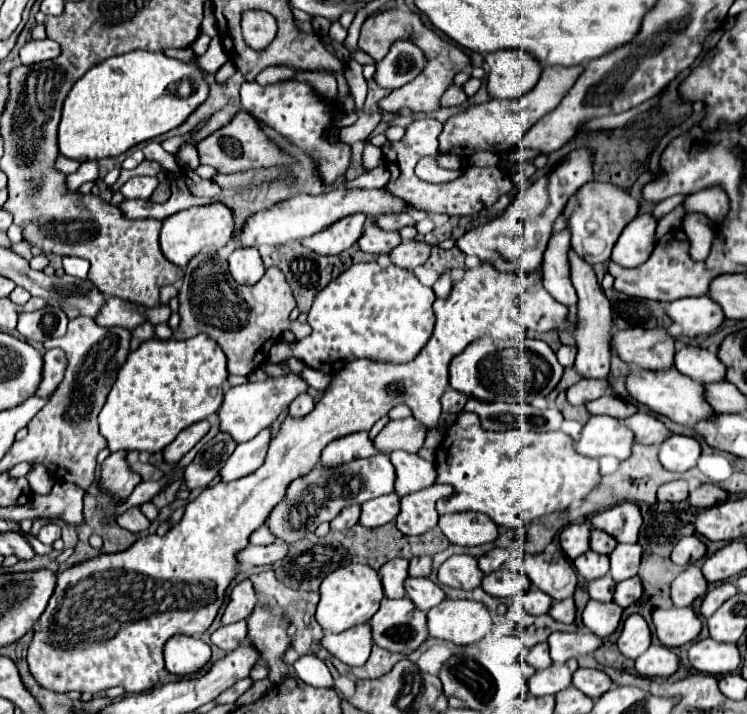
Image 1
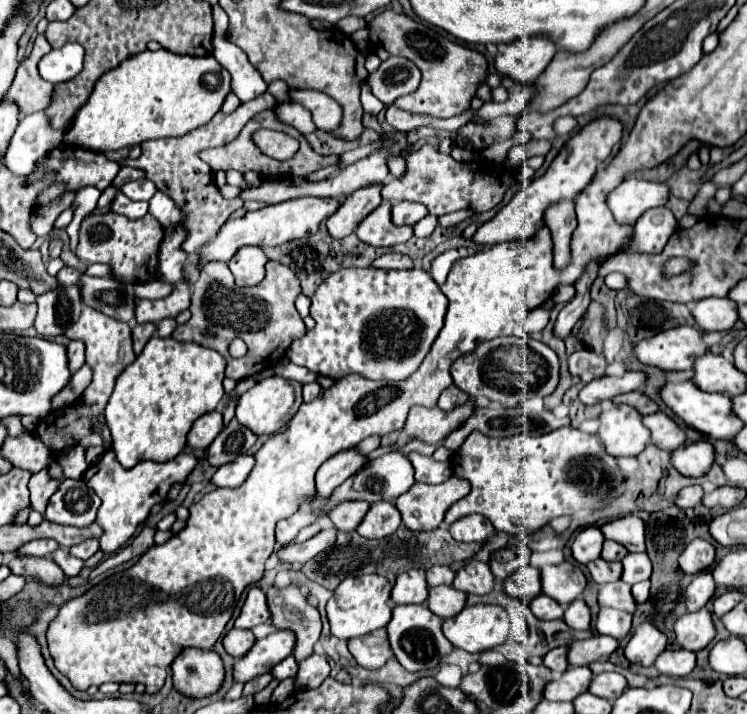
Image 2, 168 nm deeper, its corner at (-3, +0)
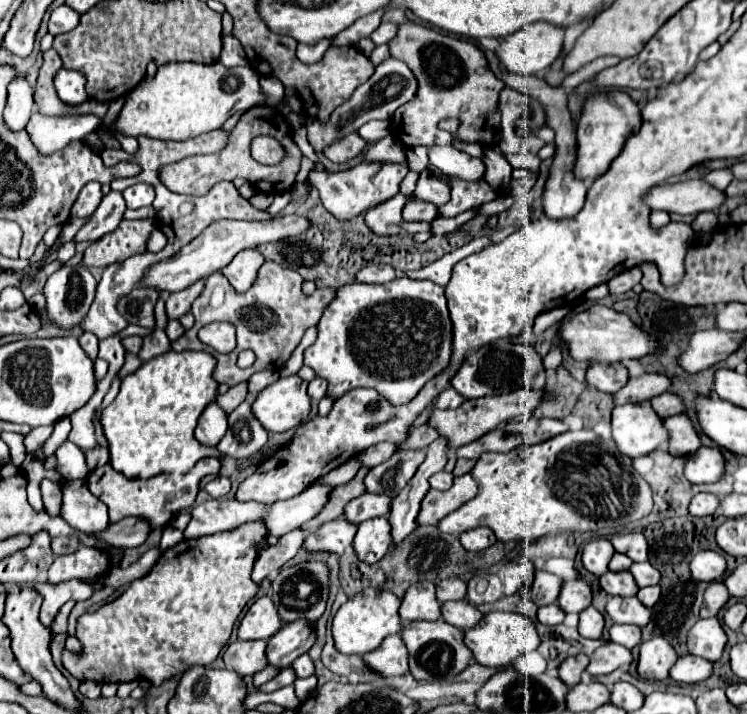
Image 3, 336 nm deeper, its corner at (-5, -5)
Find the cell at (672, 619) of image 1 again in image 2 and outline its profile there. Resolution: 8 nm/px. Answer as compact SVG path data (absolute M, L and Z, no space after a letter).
M701 608L697 612L687 612L675 622L675 642L687 650L701 650L715 638L715 626L711 622L711 612Z

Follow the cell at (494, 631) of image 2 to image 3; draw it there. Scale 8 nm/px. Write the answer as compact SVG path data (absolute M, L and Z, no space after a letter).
M493 611L481 619L481 623L469 631L465 631L465 645L473 651L473 657L479 665L485 667L507 667L515 663L521 655L531 653L539 647L541 639L537 635L535 625L521 613L511 611Z

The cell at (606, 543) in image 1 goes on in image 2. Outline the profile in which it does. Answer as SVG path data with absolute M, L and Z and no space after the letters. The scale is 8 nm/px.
M605 540L603 542L603 550L601 550L601 558L603 560L623 560L623 556L627 554L627 548L619 542L613 542L613 540Z

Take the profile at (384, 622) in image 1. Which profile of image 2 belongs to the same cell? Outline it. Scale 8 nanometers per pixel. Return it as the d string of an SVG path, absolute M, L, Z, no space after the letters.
M401 604L393 608L393 616L387 624L387 636L391 650L395 658L403 664L405 670L417 672L417 670L429 670L439 664L439 660L451 652L451 642L443 638L441 632L441 618L431 614L431 610L425 604Z

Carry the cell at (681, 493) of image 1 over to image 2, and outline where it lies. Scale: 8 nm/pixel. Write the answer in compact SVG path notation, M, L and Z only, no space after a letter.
M687 486L687 488L679 490L679 494L675 496L675 504L679 508L683 508L683 510L693 508L693 506L697 506L701 502L701 496L703 496L701 486Z

